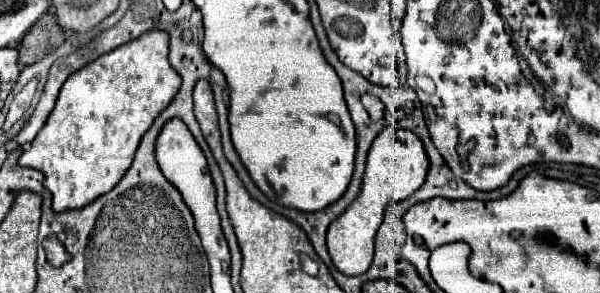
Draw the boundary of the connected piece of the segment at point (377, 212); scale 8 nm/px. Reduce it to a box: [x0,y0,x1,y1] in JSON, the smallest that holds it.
[327,127,429,275]

